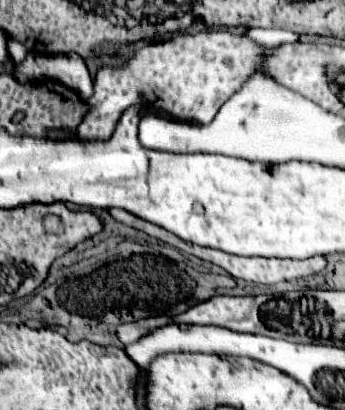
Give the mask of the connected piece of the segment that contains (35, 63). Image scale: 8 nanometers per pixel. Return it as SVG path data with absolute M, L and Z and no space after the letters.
M28 54L28 58L18 66L18 70L26 78L58 80L84 98L92 94L92 78L88 74L84 60L78 54L56 54L56 56Z

